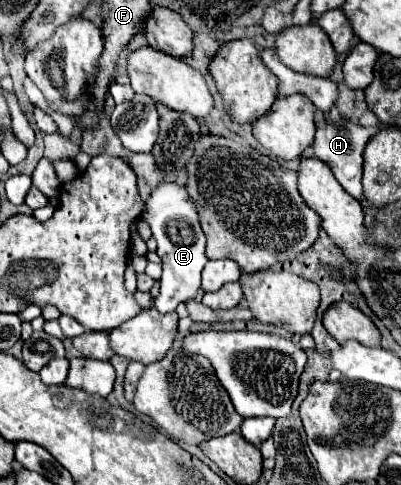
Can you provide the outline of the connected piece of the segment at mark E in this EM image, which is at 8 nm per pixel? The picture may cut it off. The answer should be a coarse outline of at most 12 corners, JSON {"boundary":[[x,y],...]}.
{"boundary":[[186,187],[152,191],[142,219],[158,241],[170,313],[192,301],[208,263]]}

